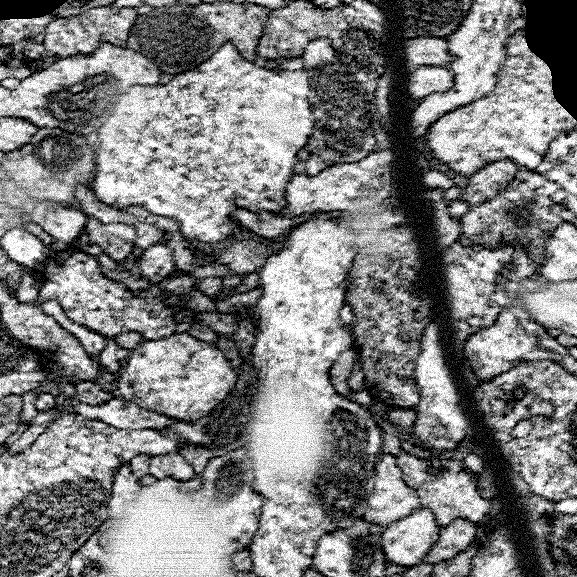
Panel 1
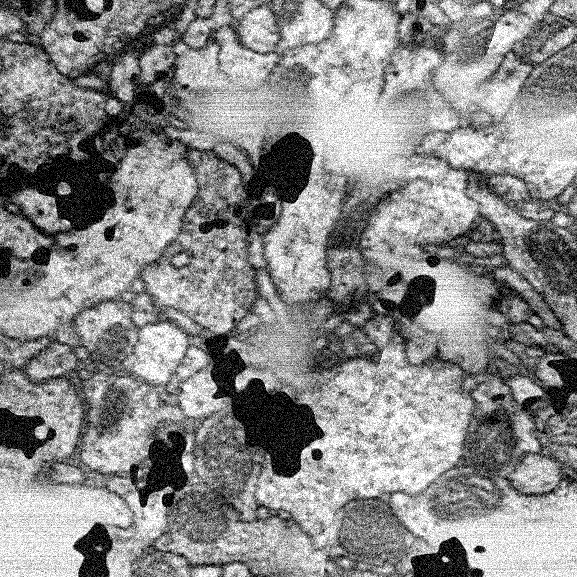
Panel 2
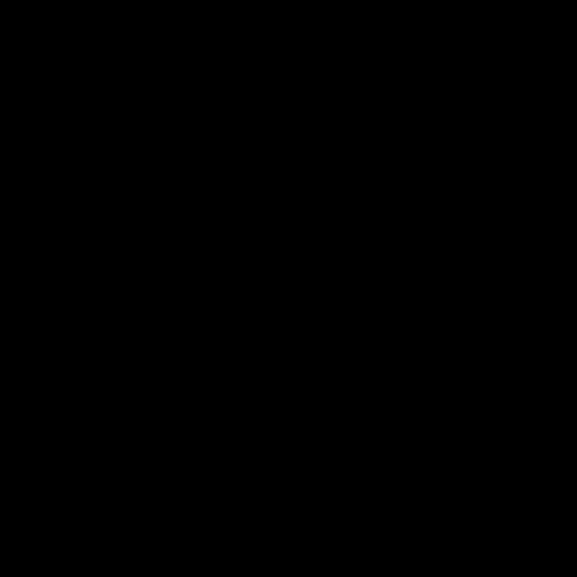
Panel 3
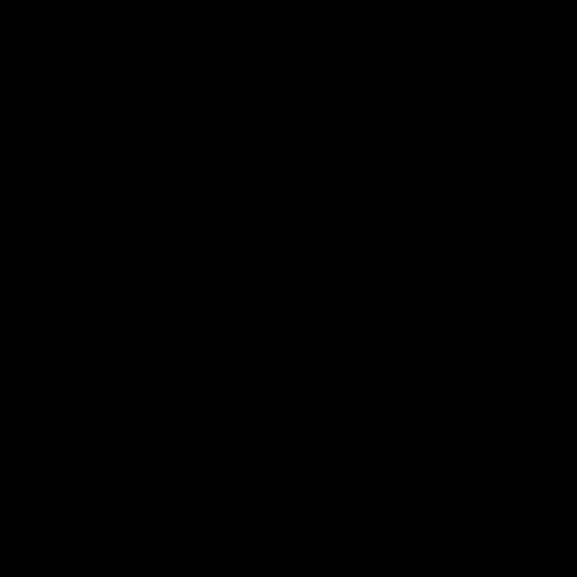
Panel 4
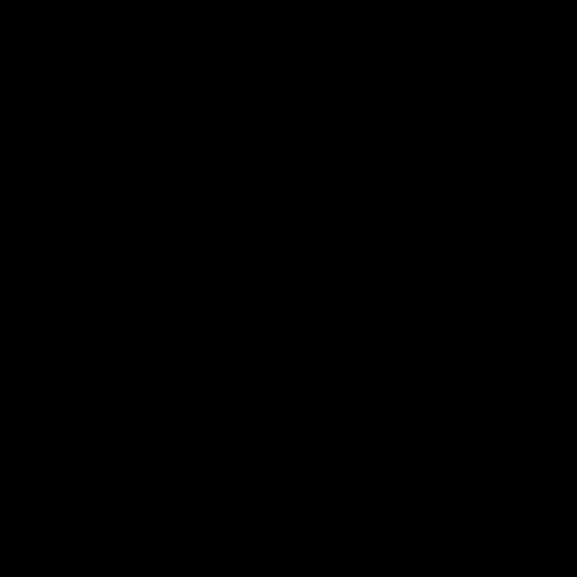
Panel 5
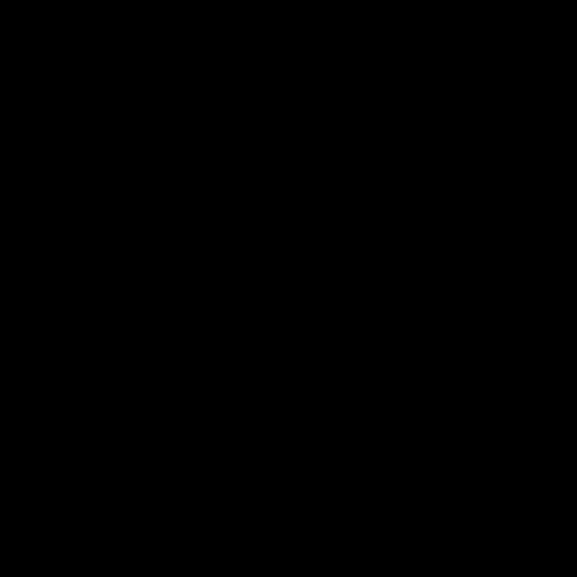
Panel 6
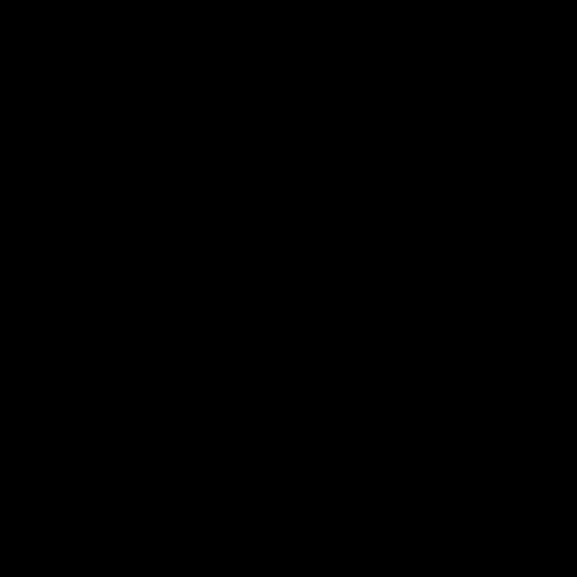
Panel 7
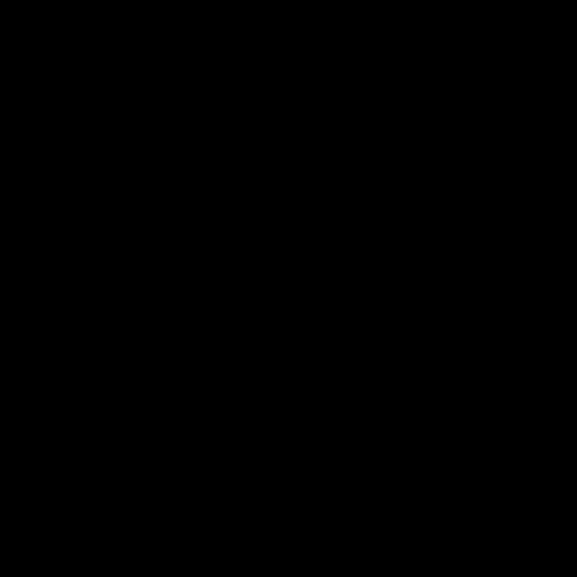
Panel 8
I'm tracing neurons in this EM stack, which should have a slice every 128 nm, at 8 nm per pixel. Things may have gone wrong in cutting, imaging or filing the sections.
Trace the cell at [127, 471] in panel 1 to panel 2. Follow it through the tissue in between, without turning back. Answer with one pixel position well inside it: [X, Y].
[500, 94]

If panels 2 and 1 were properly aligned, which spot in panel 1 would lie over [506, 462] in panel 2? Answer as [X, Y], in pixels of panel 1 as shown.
[48, 144]

